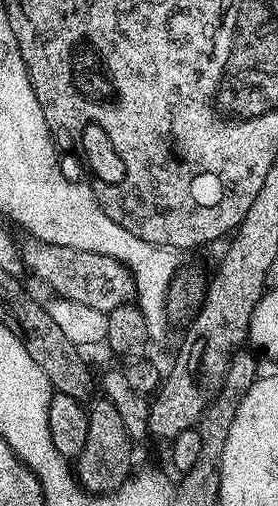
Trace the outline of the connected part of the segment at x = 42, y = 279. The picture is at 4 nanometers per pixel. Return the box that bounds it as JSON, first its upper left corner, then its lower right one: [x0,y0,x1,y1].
[20,237,135,313]

